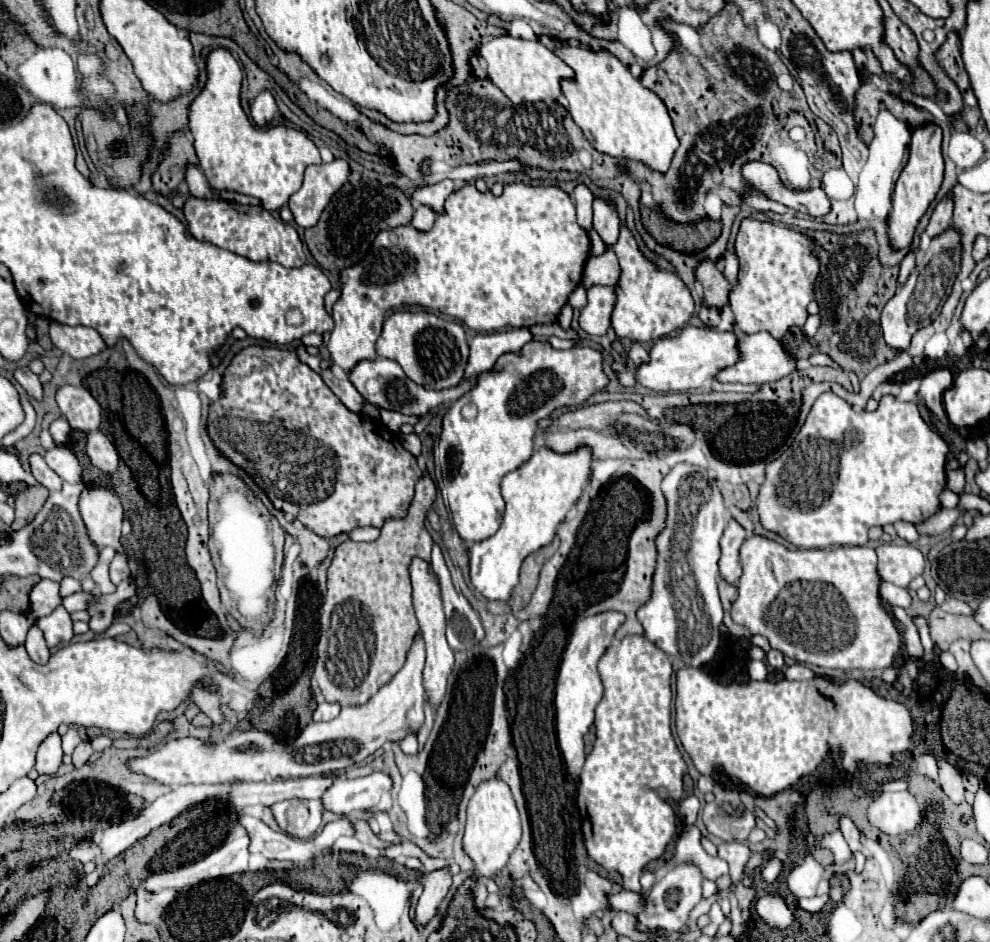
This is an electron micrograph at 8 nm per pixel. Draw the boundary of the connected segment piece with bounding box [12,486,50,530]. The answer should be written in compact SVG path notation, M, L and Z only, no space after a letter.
M28 486L16 496L16 520L12 524L12 530L22 530L26 524L34 520L34 516L42 510L48 490L44 486Z

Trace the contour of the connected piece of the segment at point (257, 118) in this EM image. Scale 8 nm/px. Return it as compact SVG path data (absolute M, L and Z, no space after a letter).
M262 90L262 92L256 96L254 104L250 106L250 116L252 116L252 120L254 120L254 124L256 124L258 128L264 128L264 126L268 126L268 124L272 122L276 110L278 110L278 108L276 108L276 102L274 102L272 94L270 94L268 90Z

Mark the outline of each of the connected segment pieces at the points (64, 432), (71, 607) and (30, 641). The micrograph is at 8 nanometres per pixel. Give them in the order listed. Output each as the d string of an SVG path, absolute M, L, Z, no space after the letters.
M60 418L60 420L54 420L52 426L50 426L50 434L52 434L52 438L54 438L56 442L62 442L62 444L68 440L70 430L72 430L70 424L68 424L66 420L62 420L62 418Z
M78 592L78 594L72 594L68 598L64 598L64 608L68 612L74 612L74 610L86 610L86 604L92 596L86 594L86 592Z
M36 626L30 628L24 648L26 648L30 660L34 660L36 664L46 664L48 658L50 658L50 650L48 650L48 646L44 642L44 634Z

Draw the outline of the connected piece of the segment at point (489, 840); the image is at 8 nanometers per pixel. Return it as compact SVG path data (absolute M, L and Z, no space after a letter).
M498 776L484 780L468 802L468 822L464 834L464 852L474 860L476 878L490 878L498 874L500 868L506 866L508 856L518 846L520 838L522 838L520 814L516 810L508 784Z

